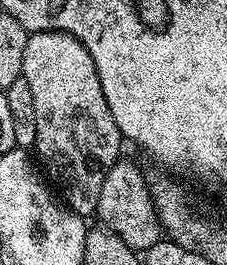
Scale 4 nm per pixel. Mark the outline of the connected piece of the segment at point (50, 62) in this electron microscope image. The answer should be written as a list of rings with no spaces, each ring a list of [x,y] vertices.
[[[58,30],[33,32],[30,33],[27,49],[23,52],[21,77],[27,80],[31,97],[35,100],[36,161],[49,169],[50,176],[57,181],[56,189],[64,203],[84,220],[92,219],[97,212],[103,180],[109,169],[122,157],[123,145],[115,116],[111,116],[111,108],[107,108],[107,96],[103,96],[103,88],[99,84],[95,60],[91,60],[91,52],[87,52],[87,48],[83,48],[75,36],[60,34]]]

